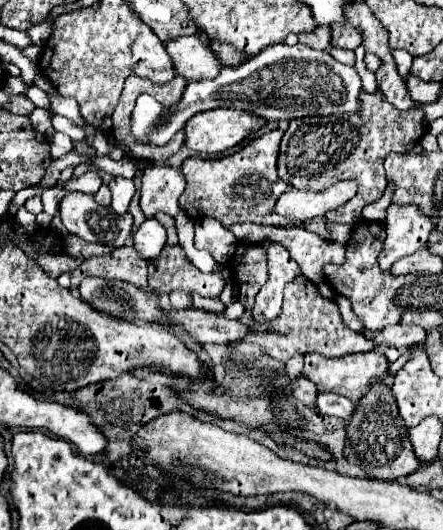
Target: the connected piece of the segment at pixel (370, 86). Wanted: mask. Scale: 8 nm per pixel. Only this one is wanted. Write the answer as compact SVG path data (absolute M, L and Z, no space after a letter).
M359 46L354 50L355 64L354 68L361 77L363 89L369 93L375 93L378 90L378 84L374 72L368 70L364 64L365 50L363 46Z

